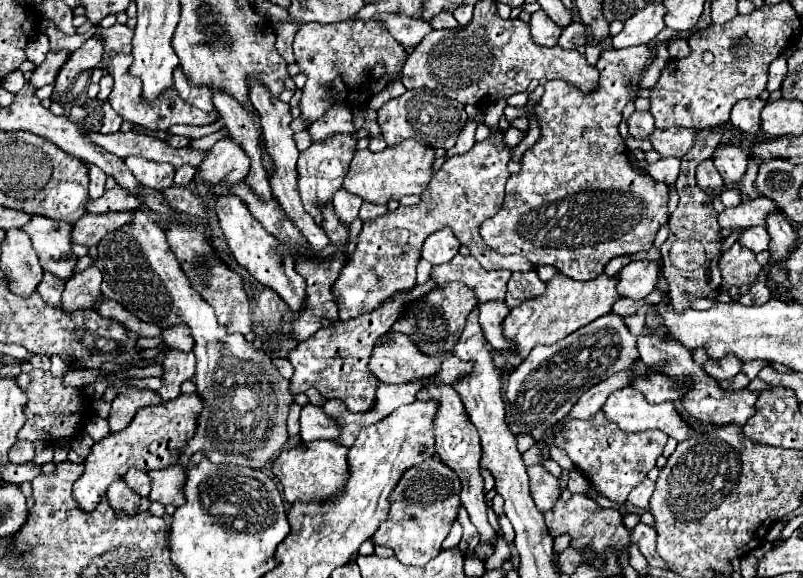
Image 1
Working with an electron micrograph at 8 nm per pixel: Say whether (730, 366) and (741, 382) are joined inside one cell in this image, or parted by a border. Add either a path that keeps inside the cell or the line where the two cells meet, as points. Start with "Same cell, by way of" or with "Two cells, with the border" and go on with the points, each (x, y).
Two cells, with the border (718, 381), (732, 379), (734, 378), (734, 376), (736, 376), (736, 374), (739, 374), (741, 371)

